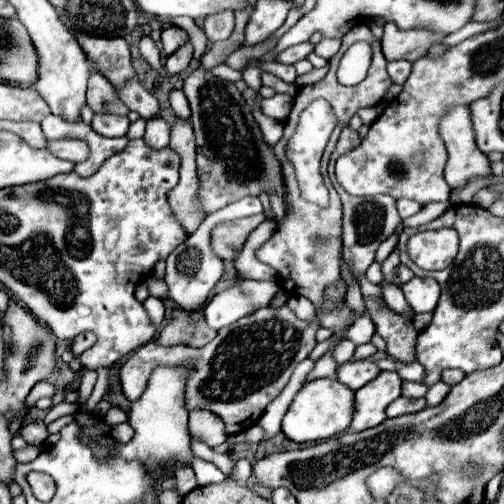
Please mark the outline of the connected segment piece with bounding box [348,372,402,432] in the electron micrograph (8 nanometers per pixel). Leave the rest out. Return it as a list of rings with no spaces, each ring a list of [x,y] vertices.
[[[380,372],[376,380],[370,380],[356,392],[356,410],[350,424],[350,432],[374,428],[386,420],[386,408],[400,396],[402,380],[396,372]]]

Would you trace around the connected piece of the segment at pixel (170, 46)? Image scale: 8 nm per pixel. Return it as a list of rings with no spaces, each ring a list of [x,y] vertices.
[[[168,26],[168,28],[162,30],[162,46],[164,46],[162,50],[164,50],[166,56],[170,56],[172,52],[176,52],[176,48],[188,44],[188,40],[190,38],[188,38],[186,30],[182,30],[178,26]]]

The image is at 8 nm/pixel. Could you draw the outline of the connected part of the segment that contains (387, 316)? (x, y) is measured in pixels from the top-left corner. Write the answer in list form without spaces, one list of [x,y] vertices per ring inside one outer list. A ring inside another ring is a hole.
[[[366,300],[368,314],[372,322],[376,324],[376,332],[386,340],[388,354],[398,362],[414,362],[414,346],[416,346],[416,328],[412,320],[392,312],[384,302],[380,300]]]

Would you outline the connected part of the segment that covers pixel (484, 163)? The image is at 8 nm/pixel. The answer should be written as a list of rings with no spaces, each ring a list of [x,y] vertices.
[[[454,106],[440,122],[440,134],[446,142],[448,148],[448,164],[444,170],[446,182],[450,184],[452,190],[456,188],[464,188],[472,178],[486,178],[492,176],[490,170],[490,160],[486,158],[486,154],[482,154],[476,148],[476,138],[474,138],[474,128],[472,128],[472,118],[470,118],[470,108],[466,106]]]

